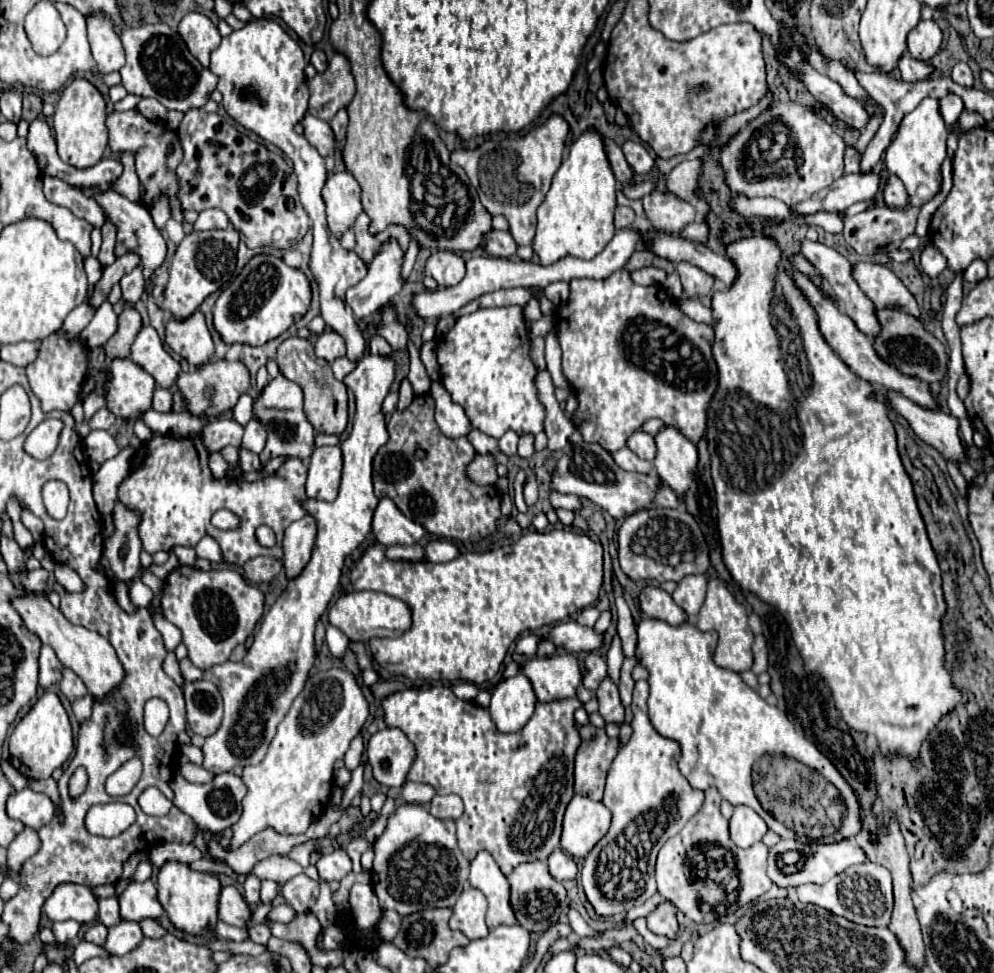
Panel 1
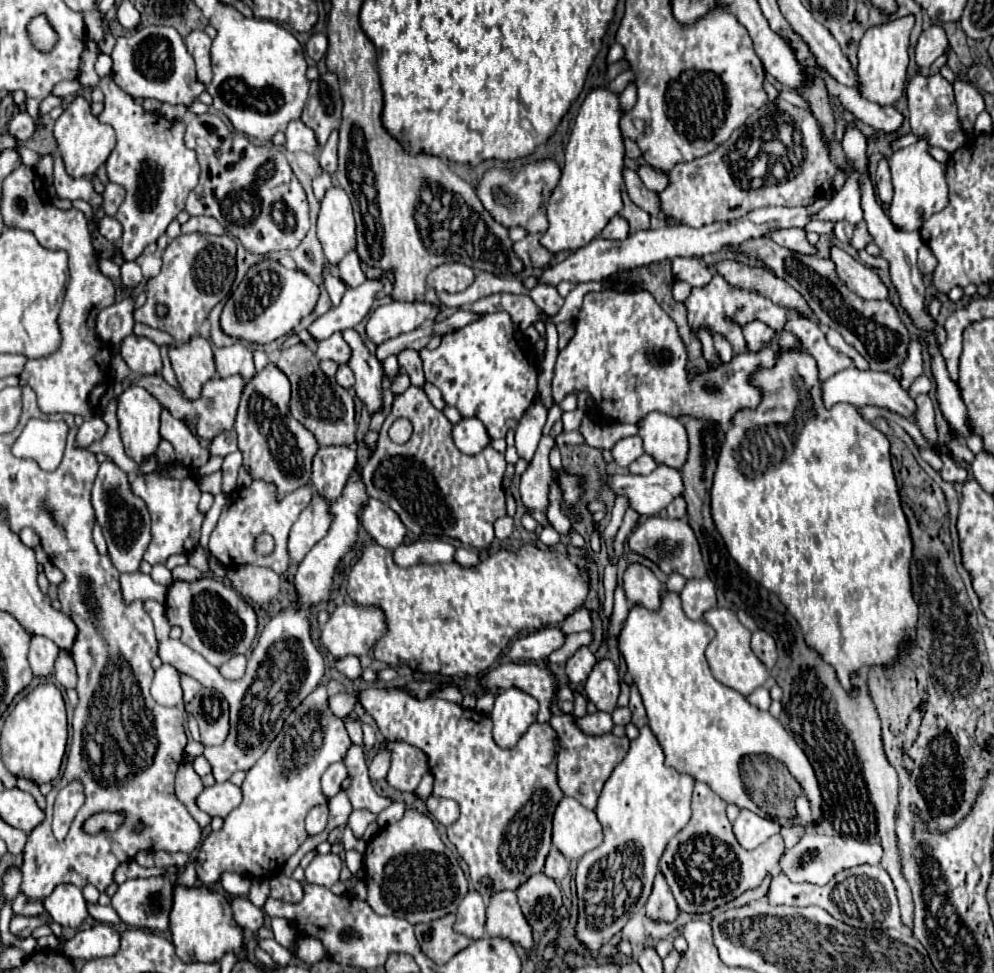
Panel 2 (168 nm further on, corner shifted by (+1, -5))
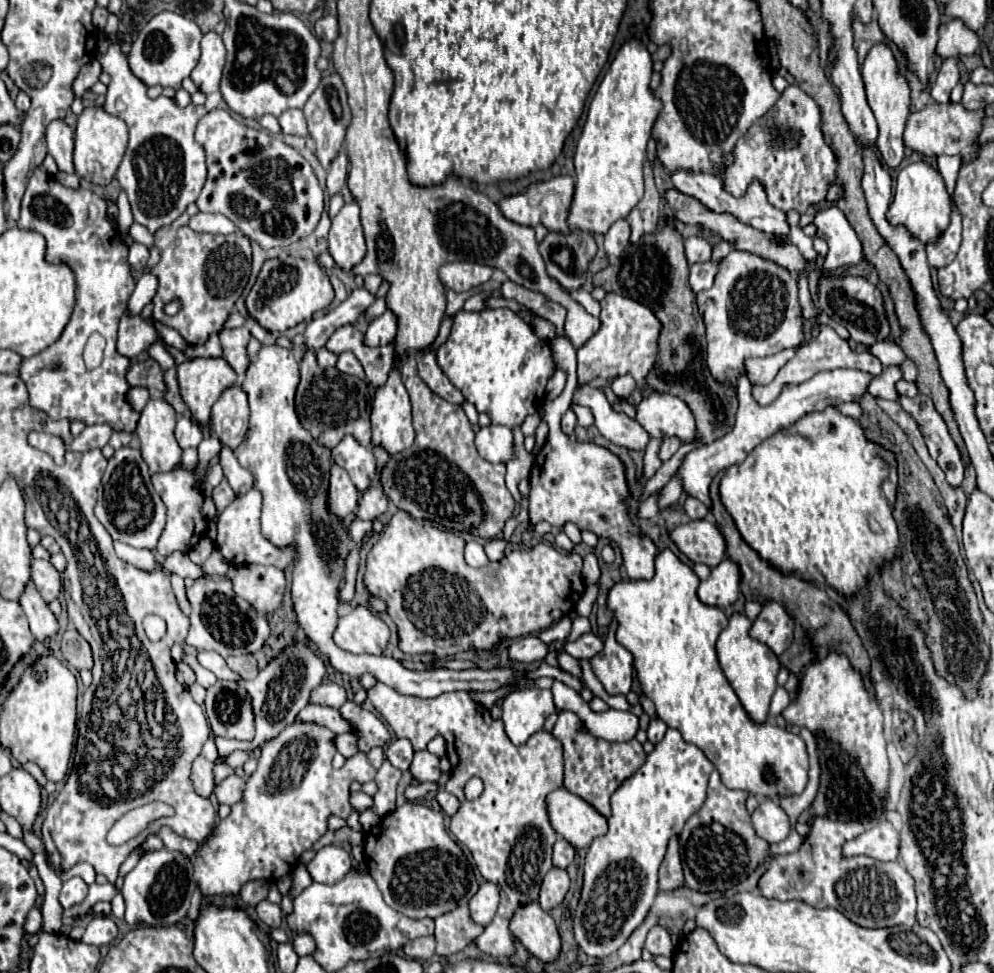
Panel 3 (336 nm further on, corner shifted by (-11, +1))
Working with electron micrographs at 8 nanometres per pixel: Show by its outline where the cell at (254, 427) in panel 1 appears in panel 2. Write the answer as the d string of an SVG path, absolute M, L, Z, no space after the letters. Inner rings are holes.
M232 452L232 454L224 456L224 462L222 462L222 492L232 494L236 490L236 478L238 478L240 464L242 464L240 452Z

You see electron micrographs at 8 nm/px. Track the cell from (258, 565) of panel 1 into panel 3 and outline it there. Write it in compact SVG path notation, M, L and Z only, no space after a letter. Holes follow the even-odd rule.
M230 566L228 578L232 580L236 594L262 614L272 612L282 604L286 576L276 566Z

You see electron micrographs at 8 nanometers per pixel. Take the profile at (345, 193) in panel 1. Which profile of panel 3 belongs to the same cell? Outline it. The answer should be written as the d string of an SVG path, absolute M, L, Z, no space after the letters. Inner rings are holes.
M356 200L346 202L342 210L332 218L328 252L342 270L350 270L366 256L366 244L360 224L360 206Z

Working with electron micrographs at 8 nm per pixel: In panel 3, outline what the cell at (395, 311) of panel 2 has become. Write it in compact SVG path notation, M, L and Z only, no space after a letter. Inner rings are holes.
M386 310L382 316L374 318L372 324L368 326L366 330L366 344L370 346L382 346L382 344L388 344L396 338L396 332L398 332L398 318L394 312Z

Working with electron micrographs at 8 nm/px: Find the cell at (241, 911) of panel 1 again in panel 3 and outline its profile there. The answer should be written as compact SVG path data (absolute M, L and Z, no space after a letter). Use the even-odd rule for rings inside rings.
M262 900L262 902L256 904L256 914L270 928L278 928L282 924L282 910L280 910L280 906L272 904L268 900Z

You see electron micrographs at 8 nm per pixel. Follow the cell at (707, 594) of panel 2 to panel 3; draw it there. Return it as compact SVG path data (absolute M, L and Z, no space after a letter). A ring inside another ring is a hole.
M722 560L706 580L698 586L698 598L702 604L716 606L716 608L728 608L738 598L738 582L740 572L738 566L730 560Z

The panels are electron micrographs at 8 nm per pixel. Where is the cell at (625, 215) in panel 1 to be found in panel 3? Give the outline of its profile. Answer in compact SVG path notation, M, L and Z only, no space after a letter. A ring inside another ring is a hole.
M626 218L616 220L604 236L604 248L608 256L620 256L630 240L630 224Z

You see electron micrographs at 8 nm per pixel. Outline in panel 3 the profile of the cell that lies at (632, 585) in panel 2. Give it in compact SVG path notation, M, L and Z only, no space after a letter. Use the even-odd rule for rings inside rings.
M554 336L550 340L550 348L556 366L568 374L568 382L562 396L544 404L544 420L550 426L550 434L542 450L536 454L530 472L530 522L536 524L546 520L556 528L562 528L564 522L574 522L580 530L592 530L596 536L614 540L622 550L622 566L626 568L628 578L634 582L652 580L658 550L652 540L640 534L626 514L624 496L628 494L628 486L622 462L610 450L592 442L574 442L560 430L562 412L566 412L572 404L576 390L576 348L566 336Z

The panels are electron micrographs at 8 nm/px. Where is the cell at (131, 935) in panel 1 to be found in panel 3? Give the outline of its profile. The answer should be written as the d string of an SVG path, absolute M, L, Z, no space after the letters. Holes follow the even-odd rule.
M94 916L88 926L86 926L86 932L82 936L82 942L84 944L94 944L94 946L108 946L116 940L118 936L118 926L112 918L108 916Z

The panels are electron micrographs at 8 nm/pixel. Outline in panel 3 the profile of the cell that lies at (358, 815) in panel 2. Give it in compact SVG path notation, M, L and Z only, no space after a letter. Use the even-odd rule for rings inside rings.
M354 792L350 800L352 800L352 806L354 806L358 812L364 812L364 810L374 808L374 800L372 800L368 794L364 794L364 792Z

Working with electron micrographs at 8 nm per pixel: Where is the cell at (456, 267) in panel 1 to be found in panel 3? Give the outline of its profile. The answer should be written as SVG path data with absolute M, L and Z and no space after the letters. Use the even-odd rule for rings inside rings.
M448 262L440 268L440 280L454 292L466 292L488 282L492 272L494 270L490 266L482 266L476 262Z

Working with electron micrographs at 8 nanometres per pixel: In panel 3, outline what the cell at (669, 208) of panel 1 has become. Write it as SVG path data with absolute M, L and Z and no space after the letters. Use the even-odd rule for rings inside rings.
M792 84L782 92L780 100L750 126L748 134L736 142L732 164L726 166L722 182L724 190L734 198L742 198L752 182L760 182L774 208L804 214L810 204L826 198L828 188L836 180L836 170L838 160L822 134L820 106L812 96Z

